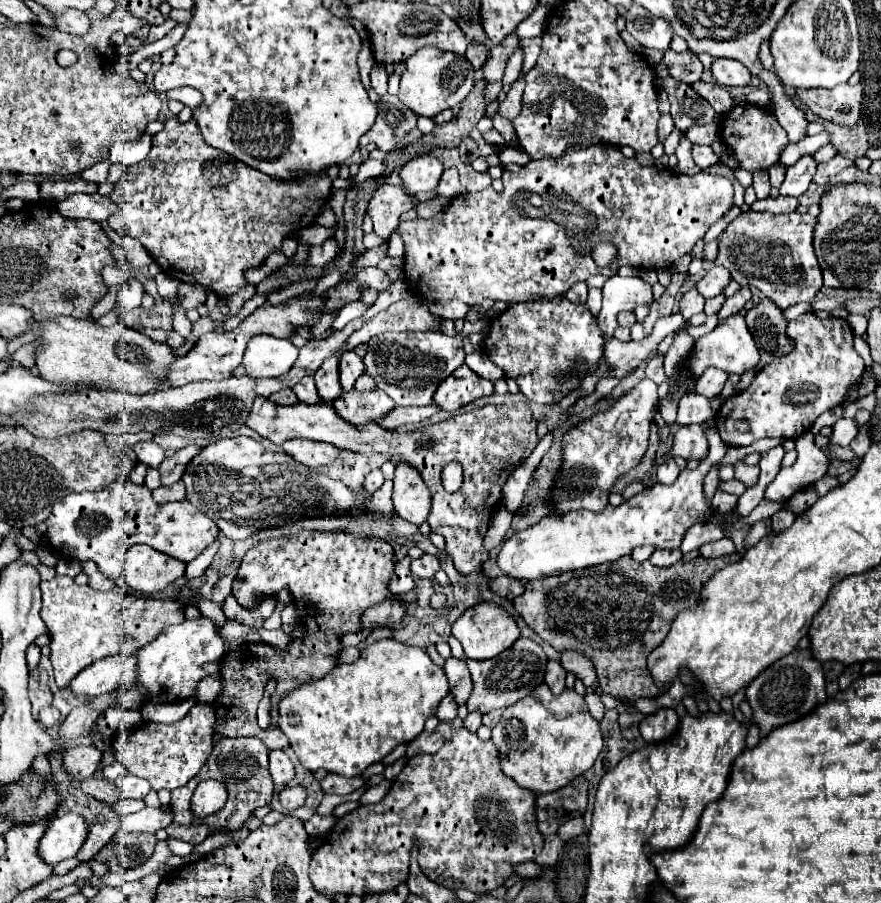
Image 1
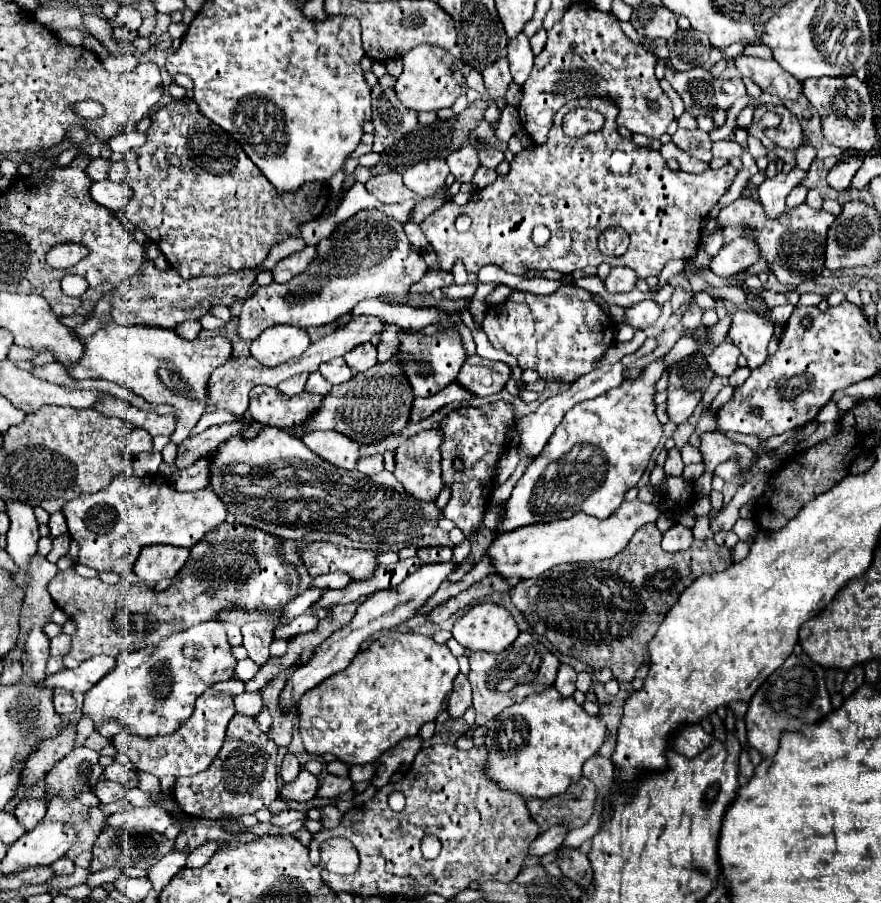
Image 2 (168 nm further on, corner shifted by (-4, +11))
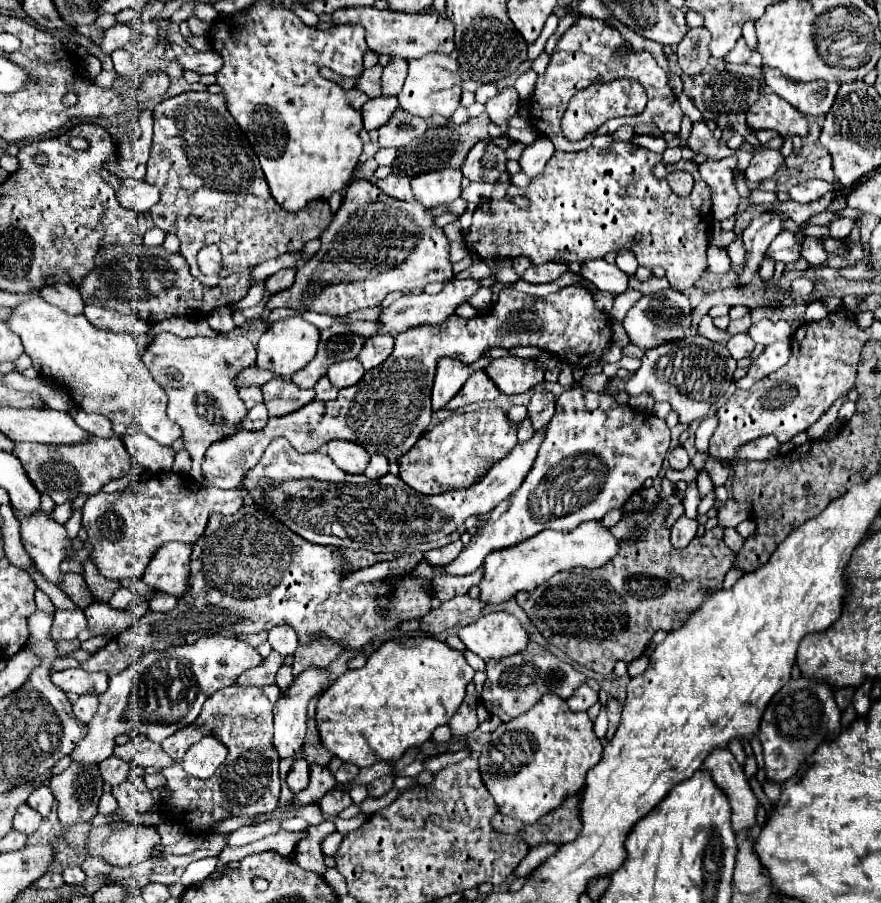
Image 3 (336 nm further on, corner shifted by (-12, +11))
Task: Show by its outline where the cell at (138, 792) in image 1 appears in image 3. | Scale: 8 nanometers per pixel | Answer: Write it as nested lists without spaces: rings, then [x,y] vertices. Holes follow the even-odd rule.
[[[110,756],[100,764],[100,774],[104,782],[108,782],[110,786],[118,786],[120,782],[124,782],[128,778],[128,772],[130,772],[130,764],[118,756]]]

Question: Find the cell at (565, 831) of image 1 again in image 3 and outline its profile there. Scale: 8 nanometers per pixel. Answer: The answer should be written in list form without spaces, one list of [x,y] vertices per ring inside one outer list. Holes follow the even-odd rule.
[[[554,842],[534,846],[534,848],[528,852],[528,856],[524,858],[524,862],[516,868],[516,876],[526,876],[528,872],[536,870],[536,866],[540,866],[542,862],[546,862],[546,858],[550,858],[552,854],[556,854],[558,848],[560,848],[560,846],[554,844]]]

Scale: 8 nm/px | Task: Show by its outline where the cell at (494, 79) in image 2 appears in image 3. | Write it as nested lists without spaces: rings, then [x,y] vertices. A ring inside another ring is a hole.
[[[504,88],[498,96],[494,96],[486,102],[486,112],[488,112],[490,120],[494,124],[498,124],[502,132],[508,132],[506,122],[508,122],[508,118],[512,118],[518,112],[518,102],[520,100],[518,100],[516,88]]]

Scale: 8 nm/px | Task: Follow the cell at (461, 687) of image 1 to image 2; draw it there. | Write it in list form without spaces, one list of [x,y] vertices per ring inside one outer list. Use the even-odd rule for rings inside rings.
[[[458,674],[454,680],[454,690],[448,700],[448,714],[450,718],[462,718],[462,714],[470,708],[472,704],[472,688],[470,682],[464,674]]]

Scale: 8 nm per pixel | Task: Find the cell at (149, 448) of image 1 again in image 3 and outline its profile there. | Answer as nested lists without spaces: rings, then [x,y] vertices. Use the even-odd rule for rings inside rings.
[[[136,432],[124,438],[128,454],[134,466],[142,466],[152,472],[170,472],[174,462],[174,452],[170,446],[158,444],[144,432]]]

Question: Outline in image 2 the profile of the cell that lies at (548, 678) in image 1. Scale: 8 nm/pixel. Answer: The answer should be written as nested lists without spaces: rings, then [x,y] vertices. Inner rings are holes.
[[[562,664],[558,670],[558,678],[554,682],[554,688],[564,696],[564,698],[572,698],[572,694],[576,692],[576,672],[572,666]]]

